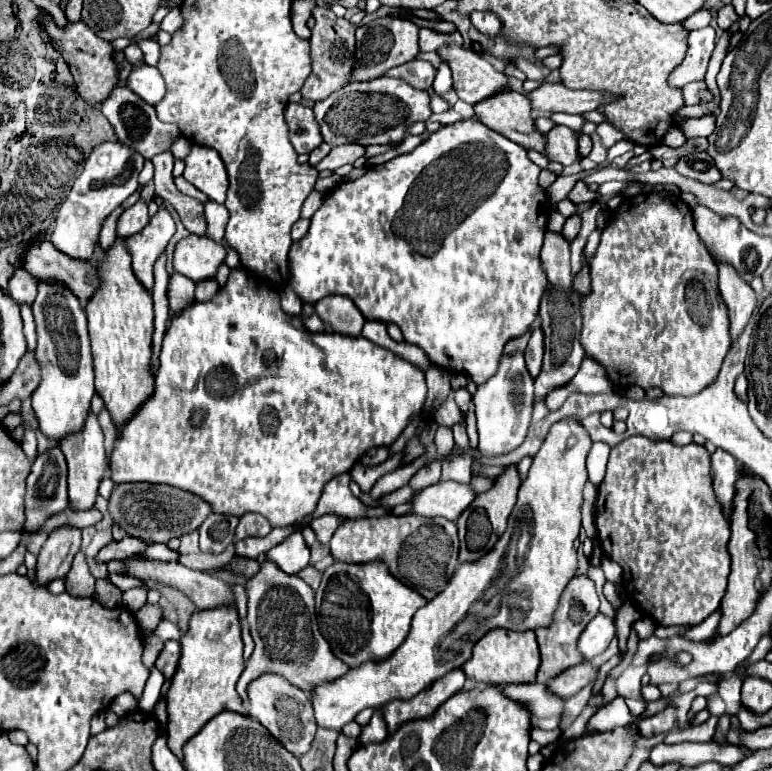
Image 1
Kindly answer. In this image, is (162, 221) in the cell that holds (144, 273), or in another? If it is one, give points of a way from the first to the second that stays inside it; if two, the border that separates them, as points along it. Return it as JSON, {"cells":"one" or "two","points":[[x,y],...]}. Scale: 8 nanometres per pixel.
{"cells":"one","points":[[146,270],[164,235]]}

